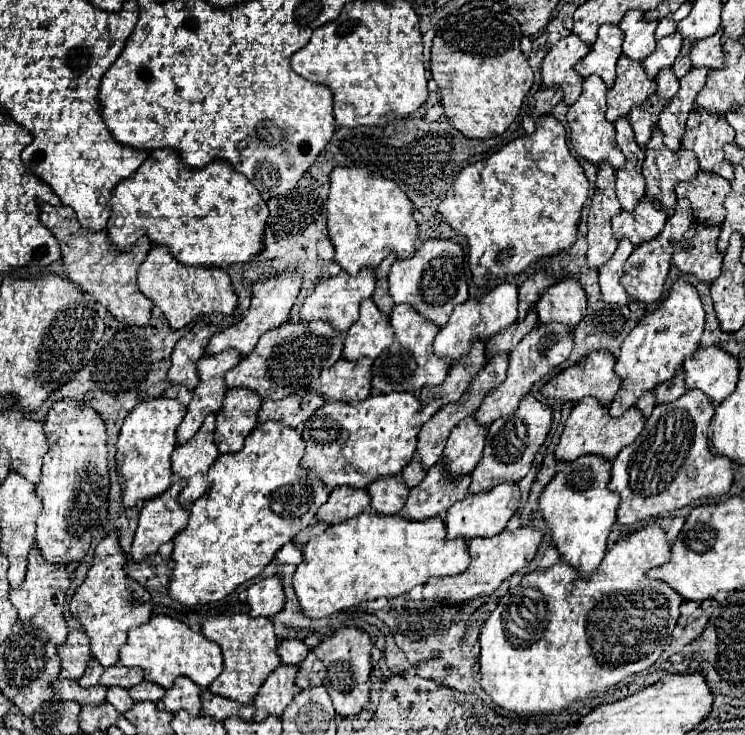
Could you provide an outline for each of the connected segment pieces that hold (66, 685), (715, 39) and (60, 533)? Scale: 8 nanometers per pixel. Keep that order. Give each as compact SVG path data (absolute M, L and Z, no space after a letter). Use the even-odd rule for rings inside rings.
M58 679L54 683L54 693L62 699L62 701L76 701L80 705L88 705L90 699L88 699L88 689L80 687L78 681L72 681L72 679Z
M722 29L716 31L716 35L708 39L700 39L700 43L694 43L690 51L690 59L694 67L710 67L720 69L724 65L724 53L722 53Z
M74 399L54 401L44 421L50 451L44 457L42 477L36 493L42 499L42 513L36 527L36 543L50 563L80 561L90 549L92 531L102 525L108 509L108 447L102 417L88 405Z

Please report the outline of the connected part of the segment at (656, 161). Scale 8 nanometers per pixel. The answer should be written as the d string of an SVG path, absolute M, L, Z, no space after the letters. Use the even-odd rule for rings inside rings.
M654 127L644 153L646 159L642 173L646 179L646 197L662 203L670 215L676 205L674 187L698 173L698 159L684 147L680 147L680 151L670 151L664 145L664 137L658 127Z

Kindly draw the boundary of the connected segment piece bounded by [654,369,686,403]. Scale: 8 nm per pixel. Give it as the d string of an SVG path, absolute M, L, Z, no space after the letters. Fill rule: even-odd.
M680 369L672 379L660 383L660 385L654 389L654 393L656 393L658 403L666 403L666 401L672 401L672 399L684 395L684 393L686 393L686 387L684 387L684 371Z

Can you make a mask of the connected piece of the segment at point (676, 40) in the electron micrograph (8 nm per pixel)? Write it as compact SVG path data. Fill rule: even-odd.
M678 31L660 39L654 53L644 59L646 73L654 79L662 67L670 67L674 63L674 59L678 57L680 47L682 47L682 35Z

